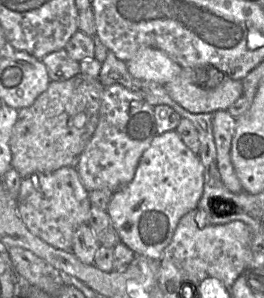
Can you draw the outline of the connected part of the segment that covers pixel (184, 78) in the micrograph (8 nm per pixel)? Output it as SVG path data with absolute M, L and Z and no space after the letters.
M183 68L181 73L164 87L175 102L194 114L227 110L243 96L242 80L225 76L218 86L203 88L196 81L195 70L190 68Z

